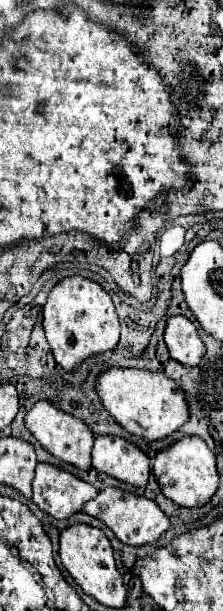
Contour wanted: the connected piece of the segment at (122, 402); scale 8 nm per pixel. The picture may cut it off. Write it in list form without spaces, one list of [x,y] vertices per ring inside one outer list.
[[[107,367],[95,381],[95,395],[123,429],[149,441],[157,441],[171,435],[189,417],[183,391],[165,373]]]

